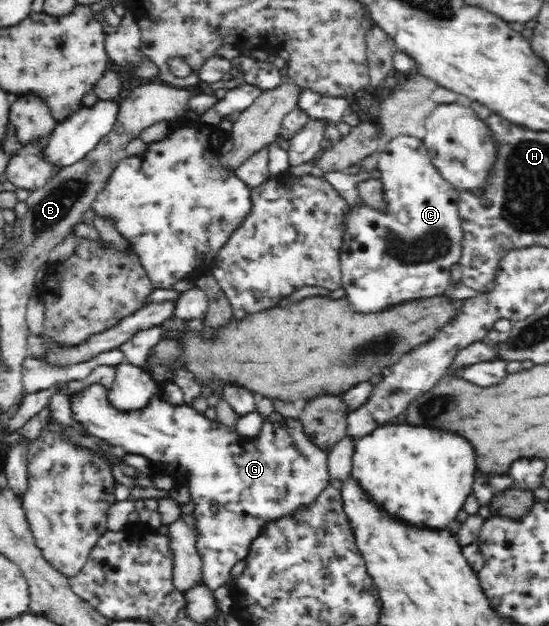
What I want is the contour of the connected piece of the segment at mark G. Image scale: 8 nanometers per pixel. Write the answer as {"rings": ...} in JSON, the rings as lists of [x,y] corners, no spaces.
{"rings":[[[93,383],[80,391],[76,391],[68,395],[69,406],[71,409],[71,416],[74,422],[77,422],[83,430],[86,430],[90,435],[96,436],[102,441],[107,441],[111,445],[121,446],[126,450],[128,454],[140,455],[147,460],[149,460],[151,467],[155,463],[162,463],[161,469],[165,468],[167,475],[175,479],[178,485],[184,484],[188,486],[188,491],[190,493],[190,500],[193,504],[193,516],[197,517],[197,526],[199,529],[199,538],[197,541],[197,546],[199,549],[199,555],[201,555],[201,560],[203,561],[203,583],[211,591],[214,591],[219,586],[225,586],[227,584],[231,572],[231,568],[243,560],[248,555],[251,543],[261,534],[261,528],[265,524],[271,522],[273,519],[279,518],[281,515],[291,513],[300,507],[301,505],[306,505],[310,503],[323,489],[326,488],[327,483],[332,482],[330,476],[327,474],[327,458],[328,454],[321,452],[316,446],[312,445],[312,442],[303,434],[302,424],[299,419],[293,419],[288,417],[283,417],[277,412],[272,412],[271,414],[263,417],[263,427],[261,432],[257,437],[245,438],[241,436],[235,428],[229,428],[223,425],[221,422],[215,419],[209,419],[205,417],[204,413],[193,409],[189,405],[173,405],[167,402],[161,394],[153,396],[153,400],[149,402],[149,406],[141,408],[141,410],[130,410],[122,411],[111,402],[111,399],[107,397],[108,389],[99,383]]]}

